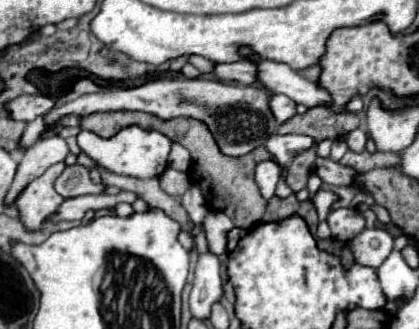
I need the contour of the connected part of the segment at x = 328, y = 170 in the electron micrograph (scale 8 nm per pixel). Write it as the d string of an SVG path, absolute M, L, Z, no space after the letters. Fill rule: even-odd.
M316 157L314 163L312 163L312 169L316 171L316 175L324 183L330 183L330 185L350 185L352 183L352 177L356 175L354 169L342 167L336 161L332 161L330 157L326 157L326 159Z

